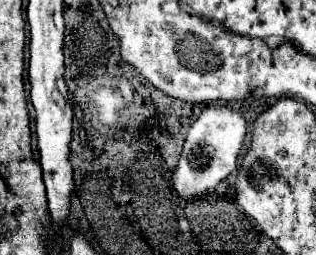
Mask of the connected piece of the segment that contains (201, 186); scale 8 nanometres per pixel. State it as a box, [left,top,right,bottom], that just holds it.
[172,107,246,199]

